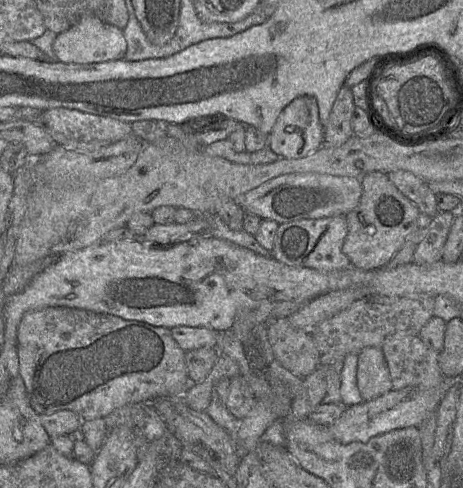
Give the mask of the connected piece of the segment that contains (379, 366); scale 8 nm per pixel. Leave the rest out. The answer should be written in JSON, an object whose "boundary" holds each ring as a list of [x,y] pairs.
{"boundary":[[[365,347],[357,358],[356,382],[363,401],[376,399],[392,389],[390,372],[381,349]]]}

